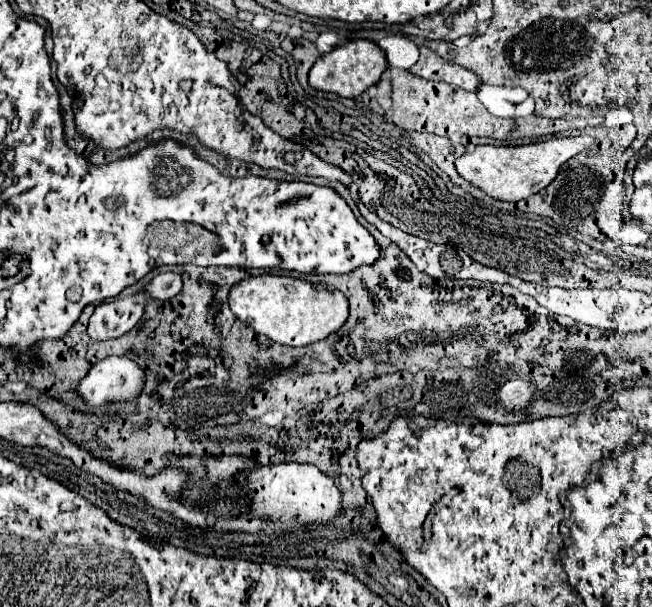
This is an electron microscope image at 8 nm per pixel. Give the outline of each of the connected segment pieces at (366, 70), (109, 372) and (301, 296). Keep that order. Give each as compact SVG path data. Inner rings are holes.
M357 39L335 47L327 55L321 55L309 71L309 85L317 91L327 91L353 99L359 97L363 91L367 91L371 85L377 85L385 69L387 69L387 59L383 51L377 47L377 43L367 39Z
M107 357L79 381L77 395L89 407L135 401L145 387L145 371L127 357Z
M259 275L241 281L231 289L229 305L243 323L255 329L255 333L289 347L305 347L323 341L337 333L349 319L349 303L341 291L327 285L313 285L301 279L275 275Z

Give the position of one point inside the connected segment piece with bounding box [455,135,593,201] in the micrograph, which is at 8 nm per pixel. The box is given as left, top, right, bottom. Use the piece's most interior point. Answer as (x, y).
(506, 173)

